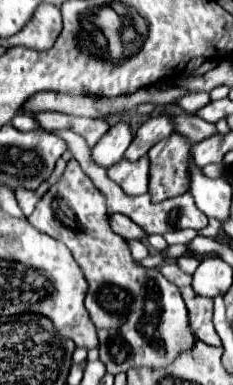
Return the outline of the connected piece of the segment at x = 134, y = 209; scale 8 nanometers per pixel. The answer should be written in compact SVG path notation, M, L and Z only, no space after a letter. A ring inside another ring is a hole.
M58 131L58 135L64 137L64 141L68 143L68 149L70 153L78 159L78 163L82 165L82 169L86 171L86 175L92 179L92 183L104 193L106 197L106 213L108 215L114 215L114 213L122 213L122 215L128 215L136 225L140 225L148 235L154 235L154 233L170 233L170 231L176 231L176 229L204 229L208 225L208 217L196 207L194 199L190 193L184 193L184 195L178 195L174 199L166 199L162 203L152 203L148 199L148 195L138 195L138 197L130 197L126 195L108 175L102 167L94 165L94 161L90 161L90 153L88 153L88 145L86 141L72 133L72 131Z

